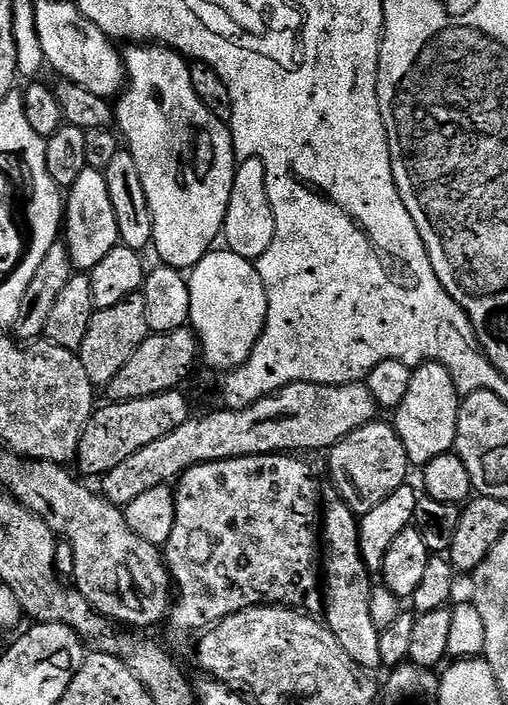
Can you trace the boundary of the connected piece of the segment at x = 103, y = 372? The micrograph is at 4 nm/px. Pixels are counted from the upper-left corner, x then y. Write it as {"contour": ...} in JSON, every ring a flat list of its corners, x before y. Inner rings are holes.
{"contour":[[143,299,123,300,118,302,118,306,93,311,86,338,82,338,78,353,82,367,86,370,86,378,90,378,94,386,108,385,114,374,118,374,118,370,122,370,122,366,126,366,126,362,134,358,138,346,149,335]]}

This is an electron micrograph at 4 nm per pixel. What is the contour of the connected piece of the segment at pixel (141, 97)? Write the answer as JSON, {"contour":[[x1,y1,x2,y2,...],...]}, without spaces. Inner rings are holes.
{"contour":[[132,46,129,49,129,52,125,51,122,56,126,73,126,87,115,101,114,120,117,125,120,123,120,132,124,135,125,142,128,143,125,144,126,150,134,158,134,162,138,166,138,174,142,178,142,186,146,190,148,209,152,215,151,247,156,248,157,254,160,255,159,263,169,268,190,270,207,252,213,251,215,244,212,243,215,240,219,241,224,231,224,219,226,210,230,206,230,190,234,190,234,178,238,163,238,157,232,145,232,133,229,125,225,121,214,118,214,114,210,114,210,110,206,110,206,106,202,106,198,94,194,94,192,69,185,57,163,46]]}

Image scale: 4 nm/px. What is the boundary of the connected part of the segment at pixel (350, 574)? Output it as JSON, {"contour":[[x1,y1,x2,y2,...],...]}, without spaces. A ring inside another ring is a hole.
{"contour":[[325,499,322,504,322,588,324,584,325,616,322,620,332,631,334,638,342,646,342,650,346,650,350,658,354,658,358,667,373,670,372,668,381,667,378,654,380,631,374,626,374,622,370,622,370,594,374,584,368,579,370,579,370,573,360,553,360,521,357,513,353,512,352,507,342,499]]}

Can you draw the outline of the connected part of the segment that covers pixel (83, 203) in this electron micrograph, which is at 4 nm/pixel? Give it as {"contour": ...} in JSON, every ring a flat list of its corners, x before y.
{"contour":[[89,166,85,172,78,174,78,182,74,182,67,193,62,221,62,243,68,248,73,269,84,274,91,272,94,266,98,266,98,262,102,262,102,258,106,258,106,254,110,254,110,250,120,244,118,218,114,218,114,202,110,202,110,190,103,171,95,172,95,167]]}

